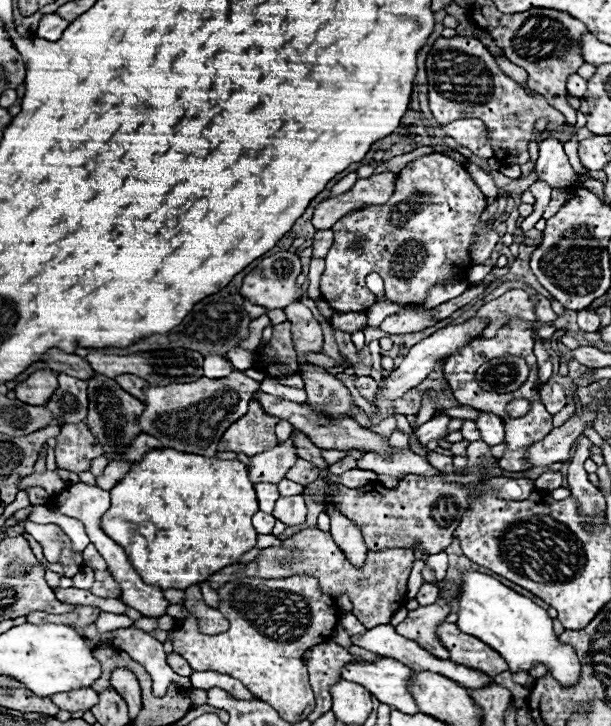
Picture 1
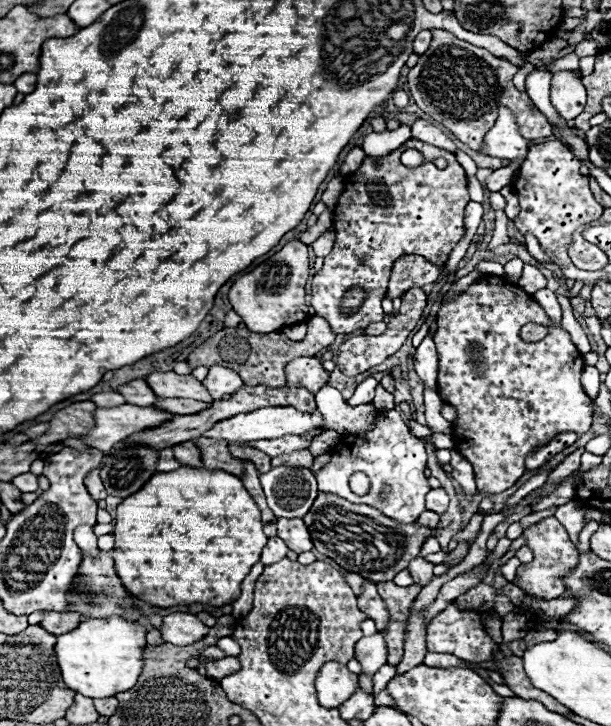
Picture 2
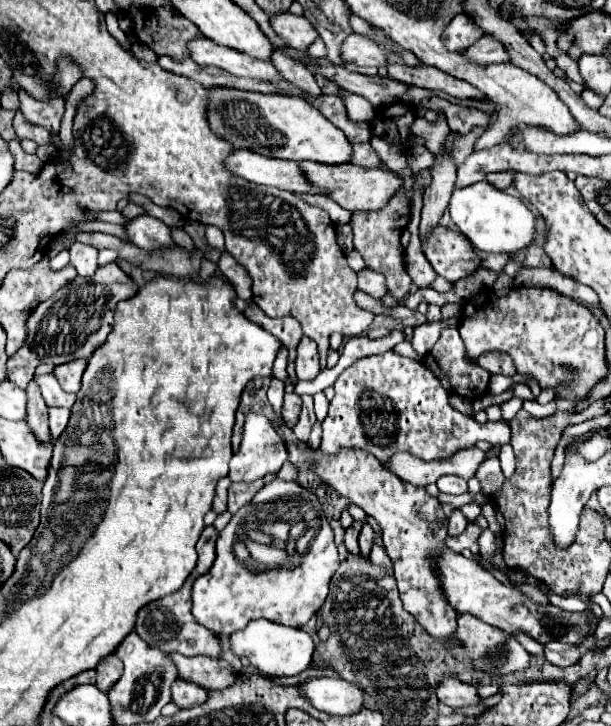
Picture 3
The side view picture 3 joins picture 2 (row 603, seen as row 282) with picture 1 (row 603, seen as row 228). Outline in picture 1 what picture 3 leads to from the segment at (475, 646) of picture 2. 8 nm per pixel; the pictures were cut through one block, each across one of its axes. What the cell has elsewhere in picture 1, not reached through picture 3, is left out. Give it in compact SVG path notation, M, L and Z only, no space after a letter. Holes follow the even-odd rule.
M438 580L436 584L440 586L438 600L430 606L420 606L418 610L410 610L406 620L396 626L396 632L402 634L404 638L412 638L420 646L424 646L424 650L428 650L430 654L436 654L438 658L448 660L450 658L448 650L436 638L436 628L450 614L450 604L458 600L460 584L450 580Z

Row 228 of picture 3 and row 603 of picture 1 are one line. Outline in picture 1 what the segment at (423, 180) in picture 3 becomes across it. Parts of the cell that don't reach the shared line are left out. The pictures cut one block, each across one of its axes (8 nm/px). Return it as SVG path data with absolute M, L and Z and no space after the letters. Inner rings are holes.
M310 528L310 530L302 530L290 540L284 540L284 544L278 548L264 548L260 556L250 564L234 564L212 574L208 578L208 586L218 590L218 586L224 586L226 582L238 578L276 580L276 578L288 578L292 574L312 574L318 578L320 590L324 590L328 596L336 596L338 592L348 594L354 604L354 616L370 630L372 626L388 624L392 614L404 606L406 582L412 570L412 562L414 562L412 550L396 548L396 550L368 552L364 566L352 568L350 562L344 558L344 552L340 552L338 546L332 542L330 534L324 534L318 528Z

